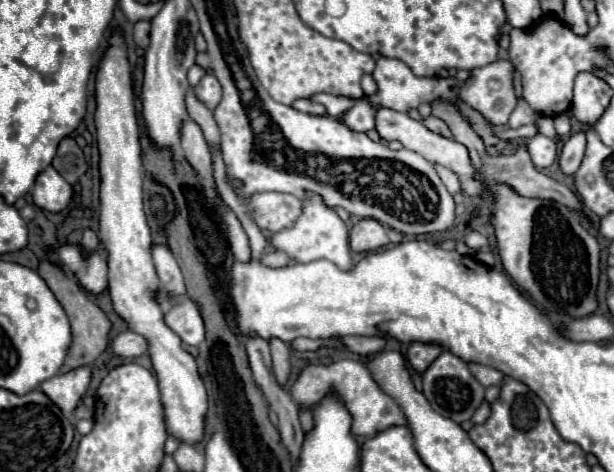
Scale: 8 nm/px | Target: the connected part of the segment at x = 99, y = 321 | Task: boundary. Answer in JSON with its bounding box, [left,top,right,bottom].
[37,260,111,372]

